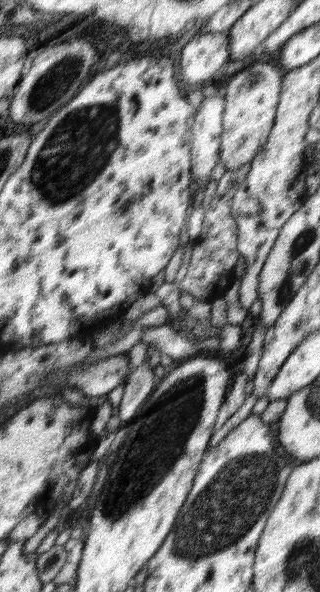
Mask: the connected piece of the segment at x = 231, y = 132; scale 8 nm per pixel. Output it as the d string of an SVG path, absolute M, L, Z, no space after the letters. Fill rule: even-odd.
M261 59L238 71L227 83L226 90L218 90L225 99L219 160L227 170L238 170L249 164L267 141L275 122L283 75L282 70Z

